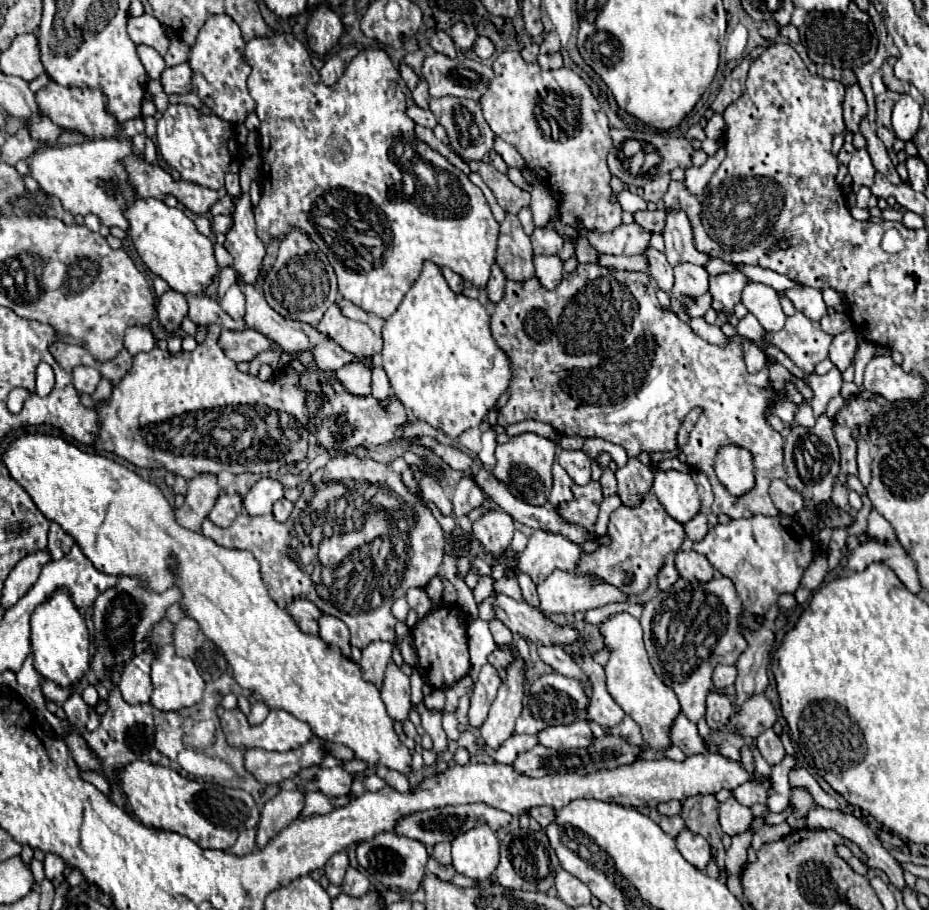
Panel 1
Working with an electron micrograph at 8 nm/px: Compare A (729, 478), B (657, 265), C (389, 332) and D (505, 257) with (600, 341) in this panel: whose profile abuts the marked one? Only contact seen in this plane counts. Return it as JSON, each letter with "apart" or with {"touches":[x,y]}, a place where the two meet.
{"A":{"touches":[720,480]},"B":{"touches":[650,279]},"C":{"touches":[502,351]},"D":{"touches":[519,281]}}

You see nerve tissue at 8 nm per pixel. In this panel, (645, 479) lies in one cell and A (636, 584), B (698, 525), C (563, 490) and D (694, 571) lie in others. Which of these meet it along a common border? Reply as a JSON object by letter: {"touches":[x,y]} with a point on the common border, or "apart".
{"A":{"touches":[640,500]},"B":"apart","C":"apart","D":"apart"}

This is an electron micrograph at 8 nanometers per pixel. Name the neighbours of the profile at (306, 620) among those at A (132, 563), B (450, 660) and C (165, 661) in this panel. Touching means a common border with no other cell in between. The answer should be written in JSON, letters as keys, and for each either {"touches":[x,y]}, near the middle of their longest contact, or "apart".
{"A":{"touches":[298,624]},"B":"apart","C":"apart"}

